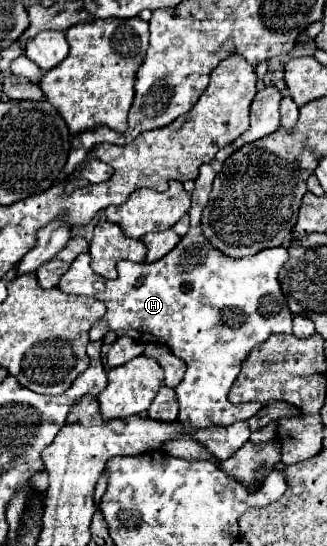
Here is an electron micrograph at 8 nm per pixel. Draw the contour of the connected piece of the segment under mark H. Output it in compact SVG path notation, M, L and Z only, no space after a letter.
M264 87L256 93L252 107L250 107L250 129L242 133L236 141L232 141L228 147L220 149L214 157L212 163L200 167L200 175L196 181L196 189L192 191L192 207L190 207L190 229L188 233L180 239L180 243L162 259L154 263L132 263L132 261L120 261L118 263L118 279L104 279L92 273L90 266L89 252L83 253L74 259L66 275L60 279L58 289L64 293L74 293L74 295L90 295L106 303L106 315L92 325L90 331L90 341L100 341L104 335L114 333L116 337L132 337L138 343L162 343L172 349L176 357L180 357L186 363L186 375L184 381L176 387L178 403L180 403L180 415L178 419L184 425L192 425L196 429L208 427L208 425L232 425L240 419L250 419L260 405L232 405L228 401L228 391L232 387L232 381L238 377L244 359L250 355L254 347L264 343L270 335L292 334L292 322L294 315L286 305L282 287L278 283L278 271L280 265L288 261L288 249L286 247L274 247L268 251L260 251L252 257L244 259L228 259L222 251L216 251L212 243L202 233L202 211L208 203L208 195L212 191L212 181L220 173L224 161L228 155L238 151L240 147L254 143L260 137L266 137L274 133L280 127L280 99L282 91L278 87Z

